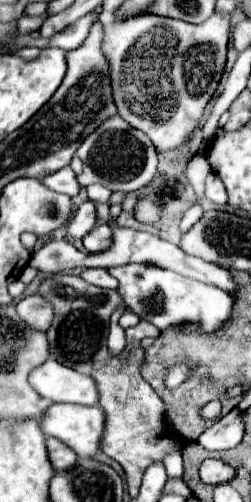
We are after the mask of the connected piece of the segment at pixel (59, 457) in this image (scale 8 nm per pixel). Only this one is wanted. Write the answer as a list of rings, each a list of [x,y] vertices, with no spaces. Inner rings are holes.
[[[47,438],[47,452],[55,470],[67,470],[77,462],[77,454],[69,446],[63,446],[57,438]]]

